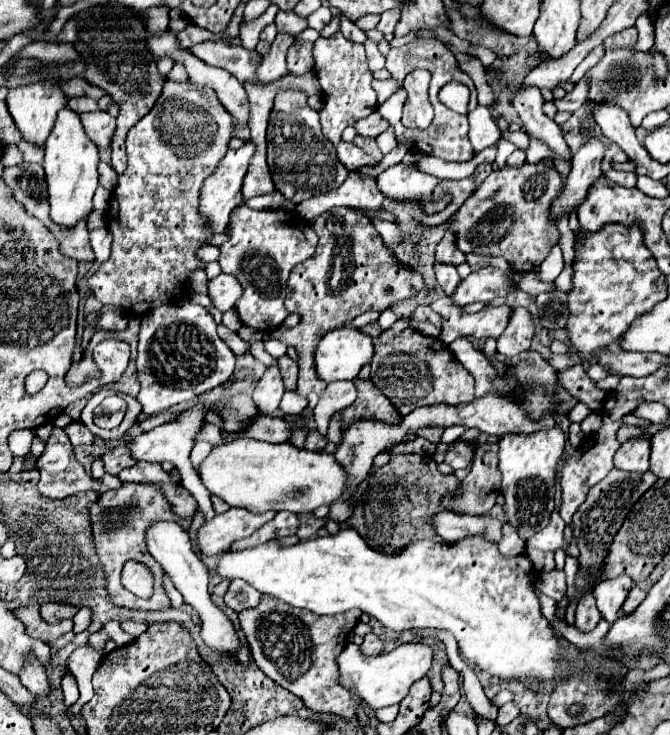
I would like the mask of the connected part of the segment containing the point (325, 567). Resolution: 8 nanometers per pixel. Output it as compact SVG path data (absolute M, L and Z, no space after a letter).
M341 528L337 534L303 540L287 548L265 542L241 552L225 552L217 564L217 572L227 580L243 578L259 592L315 614L339 614L359 608L397 632L419 626L449 630L459 644L461 656L499 680L517 678L545 684L555 680L559 668L565 664L563 652L567 652L567 644L559 642L553 626L541 614L541 604L533 590L539 572L533 568L529 554L503 556L497 544L489 542L483 534L465 536L449 544L417 540L395 554L385 554L369 548L353 528Z

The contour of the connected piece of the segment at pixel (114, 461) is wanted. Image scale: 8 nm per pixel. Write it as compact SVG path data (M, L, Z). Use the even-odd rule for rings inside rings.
M117 446L113 450L109 450L105 456L103 456L103 462L105 462L105 470L109 474L117 474L121 468L127 468L127 466L133 466L135 462L131 460L131 456L127 456L127 446Z

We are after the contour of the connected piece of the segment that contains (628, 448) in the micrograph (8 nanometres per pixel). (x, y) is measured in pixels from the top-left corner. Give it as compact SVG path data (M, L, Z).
M651 438L649 440L627 440L615 454L615 468L629 472L645 472L649 468Z

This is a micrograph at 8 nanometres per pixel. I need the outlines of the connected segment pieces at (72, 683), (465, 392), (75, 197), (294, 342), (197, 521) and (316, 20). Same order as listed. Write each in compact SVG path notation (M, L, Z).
M68 672L62 679L61 687L64 695L65 710L68 710L79 698L79 690L75 677Z
M413 328L403 330L391 344L381 344L375 340L371 382L393 402L393 406L403 416L425 404L461 404L475 398L475 380L471 372L467 372L467 368L455 360L453 352L439 338L425 336Z
M63 108L57 114L55 128L45 144L43 170L49 186L49 204L51 220L61 226L73 226L77 220L85 218L91 212L91 198L99 186L99 150L89 140L83 130L81 116L71 108Z
M339 206L333 208L329 212L323 212L321 216L317 216L311 224L311 228L315 228L315 234L319 236L319 244L317 244L317 252L311 260L305 260L303 264L295 266L289 280L287 280L287 298L285 298L285 308L289 312L297 312L301 314L301 324L297 328L277 328L264 332L263 341L269 338L277 338L287 344L287 346L295 346L297 354L299 354L299 380L297 380L297 394L307 398L307 412L313 412L315 404L319 402L319 398L323 396L327 382L319 380L319 376L315 374L315 352L313 348L319 344L321 332L323 330L333 330L343 326L345 322L357 318L359 314L367 312L367 310L377 310L383 312L385 308L393 306L393 304L401 304L409 298L413 298L417 292L423 290L423 274L419 274L415 268L401 264L395 254L385 248L379 232L375 230L371 218L363 212L363 210L355 210L355 208L347 208L347 206Z
M198 510L196 514L194 515L191 527L188 530L188 534L191 539L193 551L195 552L195 554L198 554L199 557L201 553L197 545L197 531L204 522L205 522L205 519L204 519L203 513L201 512L201 510Z
M321 6L317 12L313 12L313 14L307 18L307 24L309 24L309 28L315 28L315 30L319 32L329 20L331 20L331 12L329 12L329 8Z

